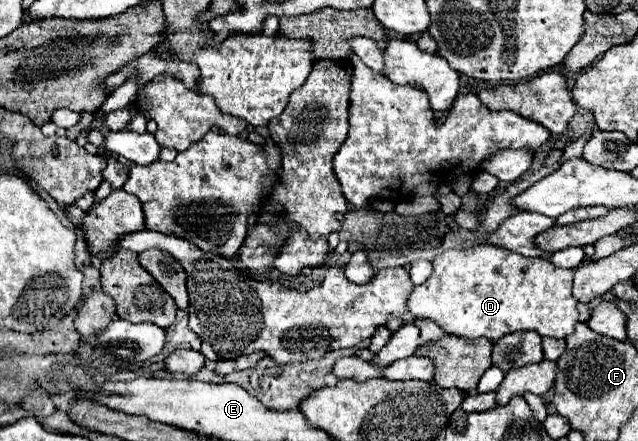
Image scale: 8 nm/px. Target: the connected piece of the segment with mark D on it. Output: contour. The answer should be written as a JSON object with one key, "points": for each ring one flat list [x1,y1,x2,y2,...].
{"points":[[487,243,475,245,471,249,451,249,433,259,433,273,431,277,413,289,407,309,413,317,425,317,439,327,443,327,451,335,459,335,465,339,485,337,489,341,497,341,501,335,513,331,537,331,541,337,567,337,575,327,579,313,577,313,577,299,571,293,573,285,573,271,559,269,551,265,549,259,543,257,523,257,511,253,507,249,491,247]]}

